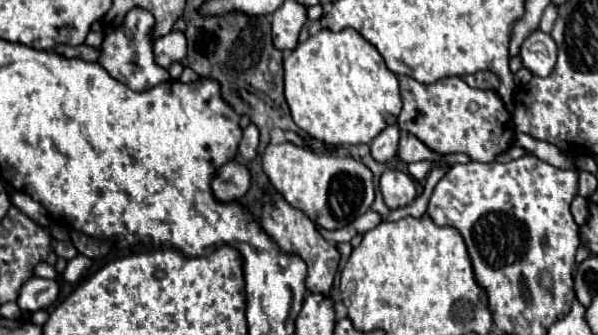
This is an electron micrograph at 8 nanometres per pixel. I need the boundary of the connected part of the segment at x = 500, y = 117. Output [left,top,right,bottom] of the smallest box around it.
[397,75,515,163]

